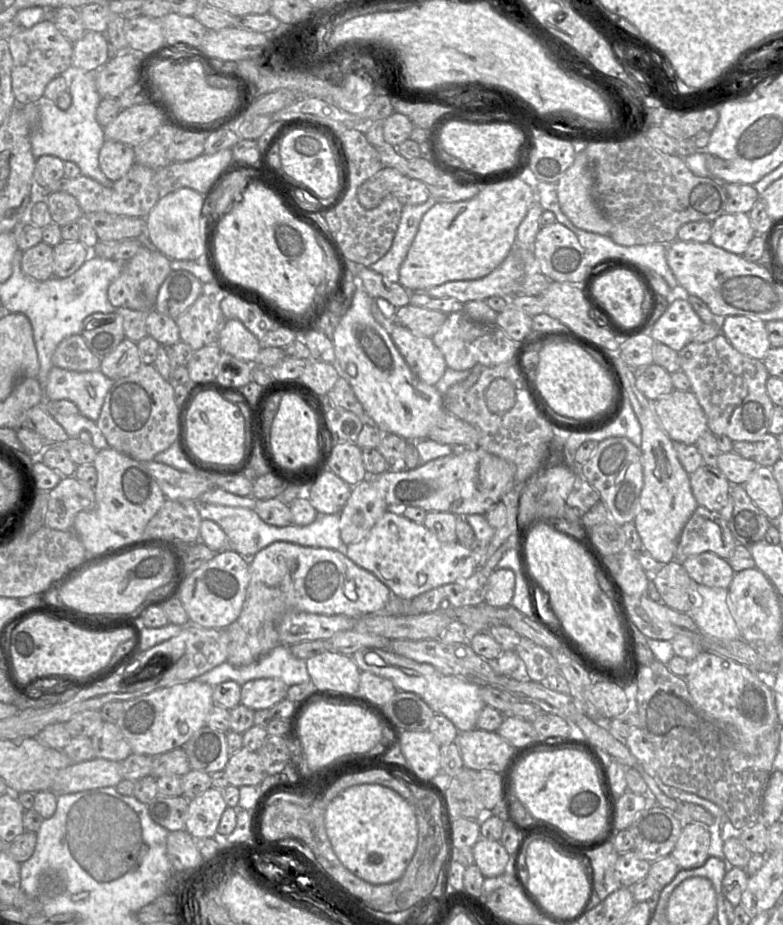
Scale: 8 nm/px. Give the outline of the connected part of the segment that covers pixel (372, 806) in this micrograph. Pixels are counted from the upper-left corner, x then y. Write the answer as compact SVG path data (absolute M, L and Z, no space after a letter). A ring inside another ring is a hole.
M360 784L337 795L325 812L325 828L340 862L367 883L399 880L409 865L418 841L413 806L394 790L379 784Z

